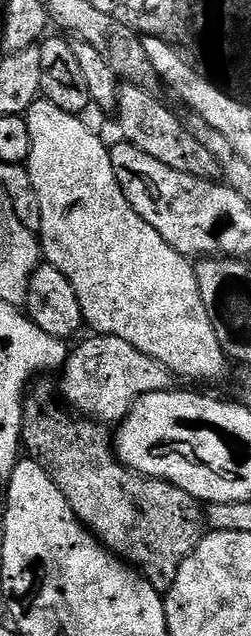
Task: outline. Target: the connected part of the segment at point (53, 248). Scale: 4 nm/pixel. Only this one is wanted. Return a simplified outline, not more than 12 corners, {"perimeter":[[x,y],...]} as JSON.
{"perimeter":[[45,98],[24,167],[83,321],[175,377],[228,357],[195,265]]}

